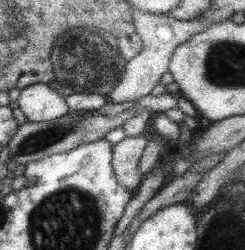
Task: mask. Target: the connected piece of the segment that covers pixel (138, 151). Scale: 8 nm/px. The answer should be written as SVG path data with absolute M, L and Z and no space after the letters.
M142 134L135 137L125 136L111 147L111 168L117 184L128 189L130 193L135 192L142 180L143 175L137 165L146 143L147 136Z

